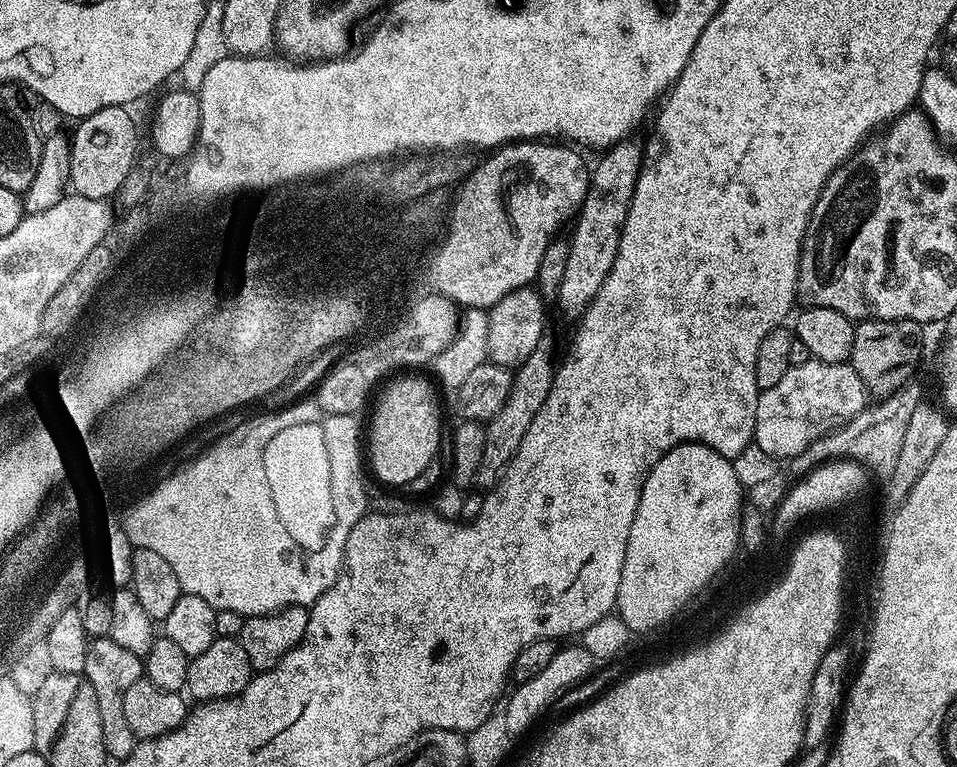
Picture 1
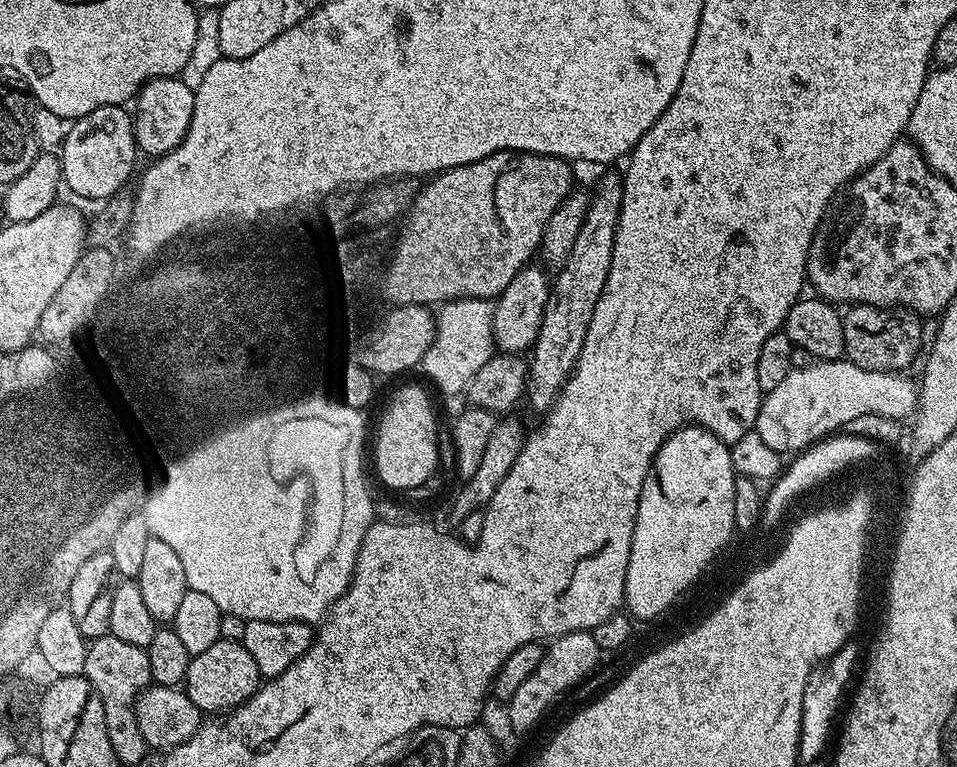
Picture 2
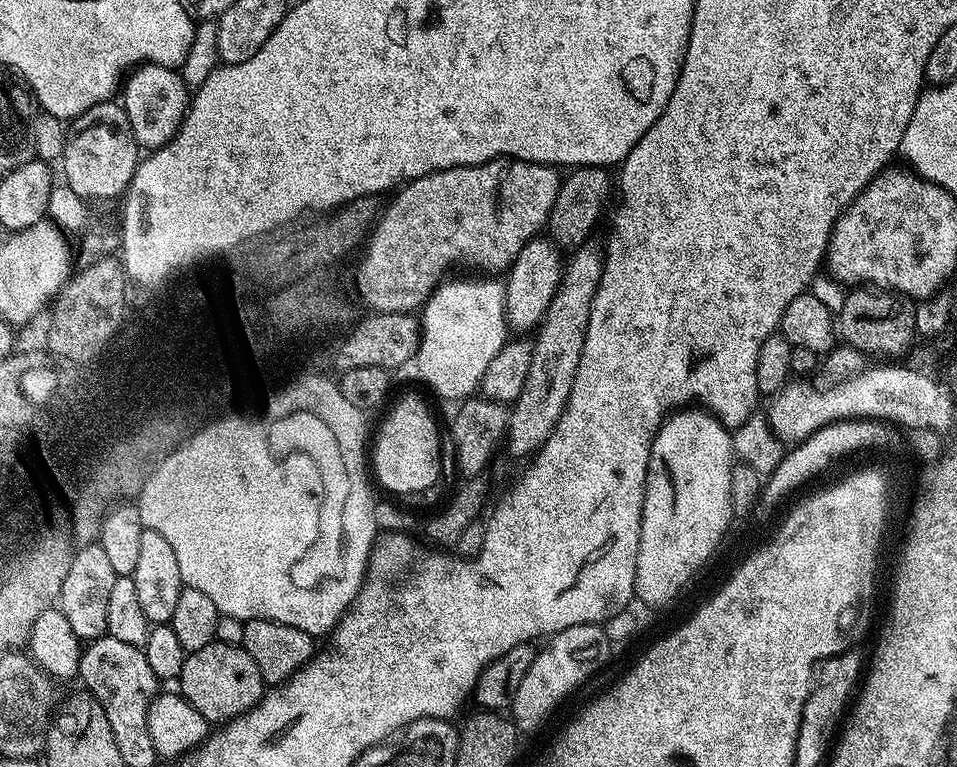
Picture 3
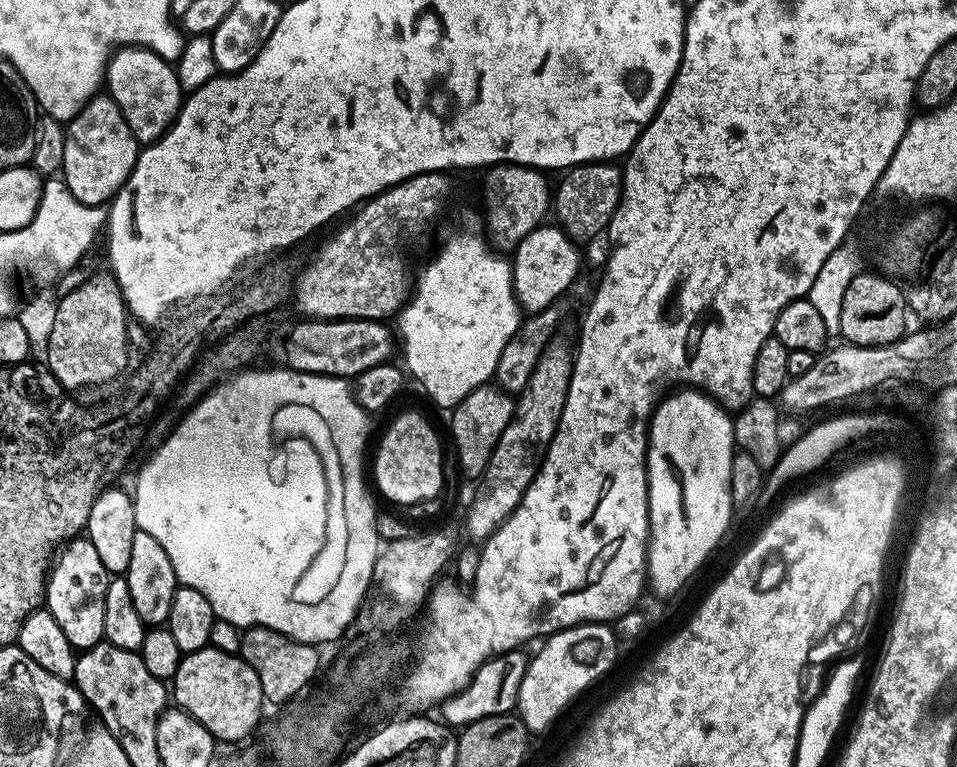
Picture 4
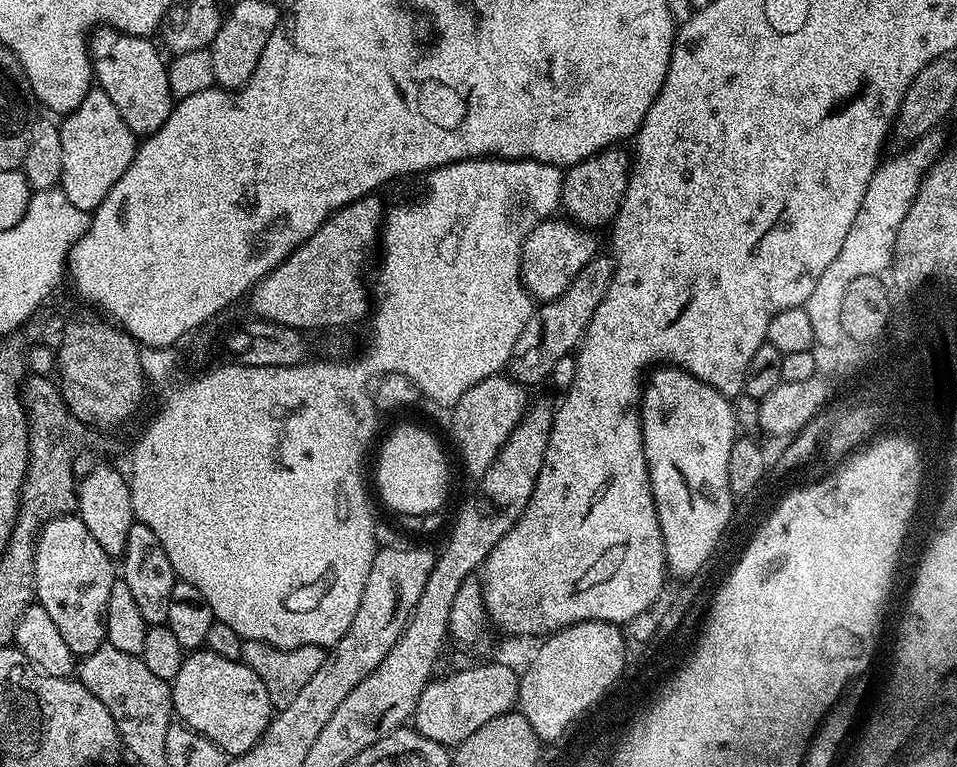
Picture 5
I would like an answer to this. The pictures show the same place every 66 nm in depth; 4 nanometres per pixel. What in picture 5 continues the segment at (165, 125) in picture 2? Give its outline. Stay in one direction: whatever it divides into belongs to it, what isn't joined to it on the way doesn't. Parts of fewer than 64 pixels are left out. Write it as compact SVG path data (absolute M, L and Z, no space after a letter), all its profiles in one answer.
M100 26L91 33L90 55L95 83L118 106L118 114L137 138L157 132L170 118L174 97L170 90L168 64L160 57L161 49L146 36L131 36L116 29Z

